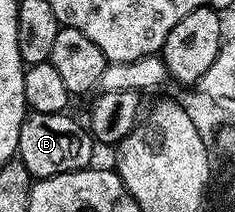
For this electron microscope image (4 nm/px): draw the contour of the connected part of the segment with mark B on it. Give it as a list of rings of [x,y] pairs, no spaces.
[[[31,112],[24,118],[17,158],[25,164],[32,179],[52,178],[74,170],[86,170],[92,165],[91,157],[95,154],[97,143],[92,138],[90,129],[69,115],[67,112],[61,114]]]

